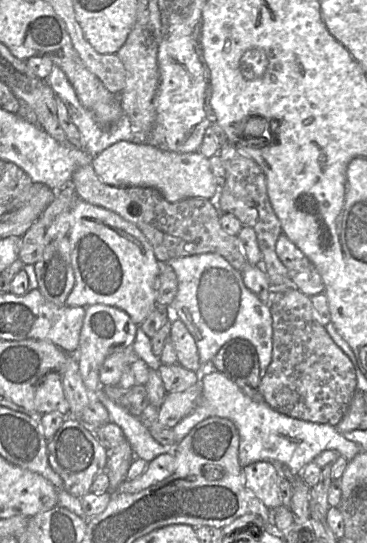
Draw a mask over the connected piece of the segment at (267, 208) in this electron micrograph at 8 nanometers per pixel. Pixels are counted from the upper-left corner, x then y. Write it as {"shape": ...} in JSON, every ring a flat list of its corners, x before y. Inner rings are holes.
{"shape":[[231,144,220,147,218,155,226,172,226,180,220,199,221,213,233,214,243,226,251,227,255,231,263,257,262,268,269,277,272,289,295,289,296,286,290,278,287,268,276,254,276,243,283,231,269,199,265,174,254,160,239,152]]}

